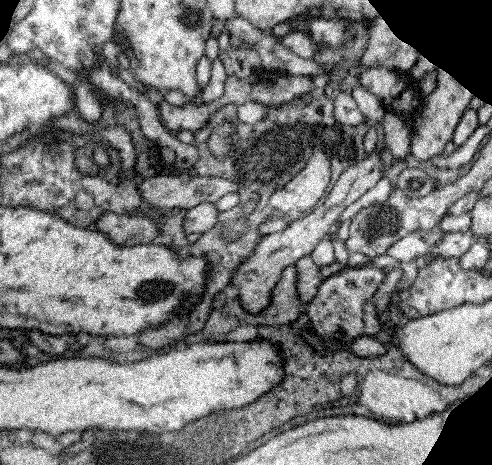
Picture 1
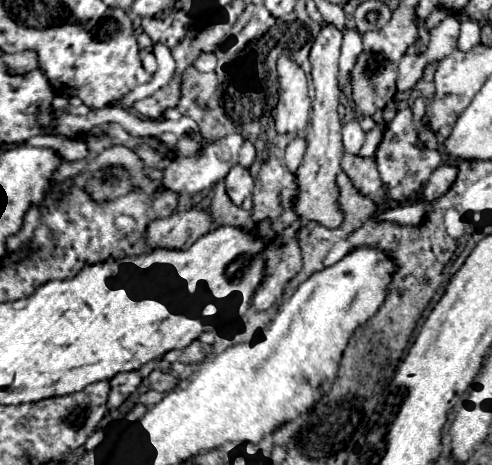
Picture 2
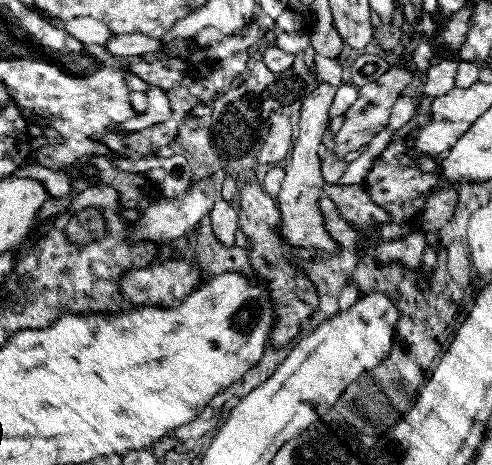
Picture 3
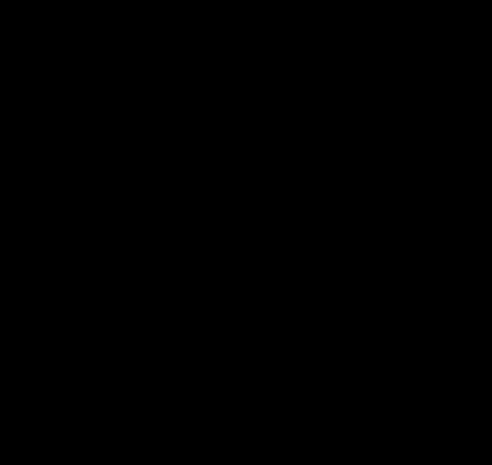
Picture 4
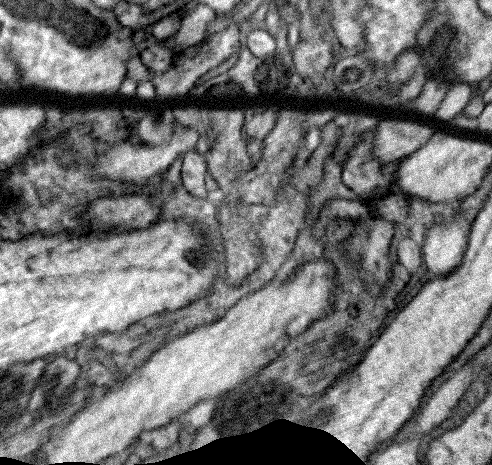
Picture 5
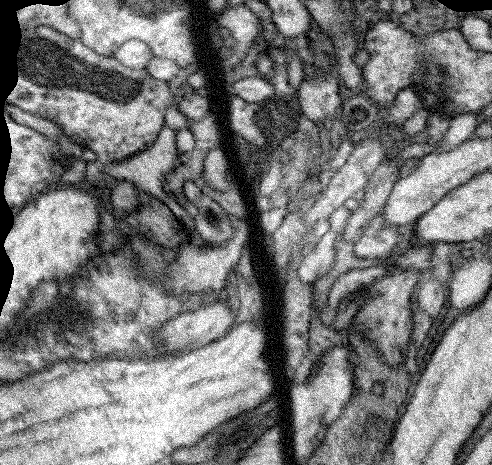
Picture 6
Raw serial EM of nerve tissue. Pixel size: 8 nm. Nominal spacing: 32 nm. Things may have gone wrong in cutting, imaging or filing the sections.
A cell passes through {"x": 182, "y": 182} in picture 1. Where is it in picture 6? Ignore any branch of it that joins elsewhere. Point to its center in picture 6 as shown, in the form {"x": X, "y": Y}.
{"x": 197, "y": 272}

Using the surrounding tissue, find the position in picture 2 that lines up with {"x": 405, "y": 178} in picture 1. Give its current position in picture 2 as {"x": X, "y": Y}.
{"x": 364, "y": 16}

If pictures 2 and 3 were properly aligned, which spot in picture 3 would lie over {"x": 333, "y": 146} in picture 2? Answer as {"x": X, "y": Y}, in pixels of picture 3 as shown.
{"x": 311, "y": 174}

